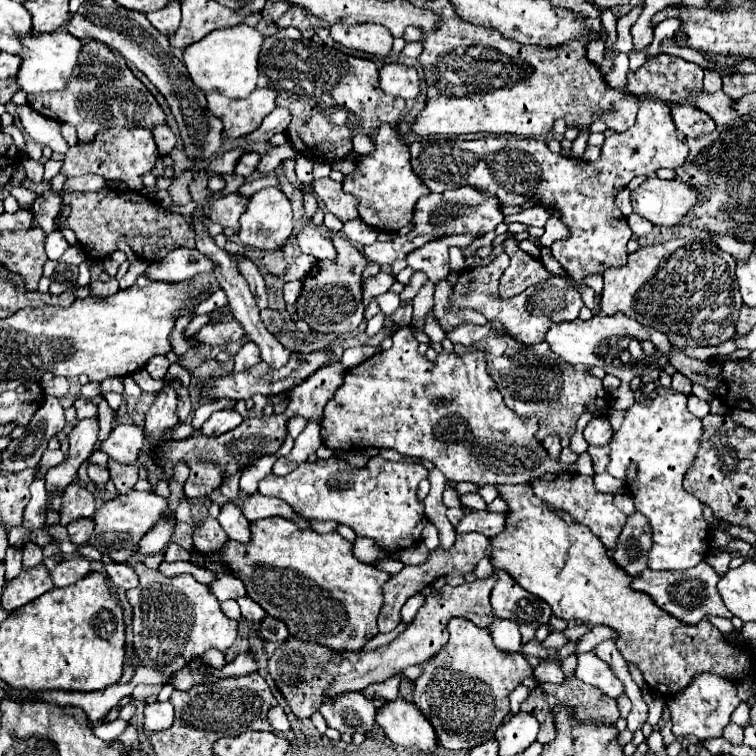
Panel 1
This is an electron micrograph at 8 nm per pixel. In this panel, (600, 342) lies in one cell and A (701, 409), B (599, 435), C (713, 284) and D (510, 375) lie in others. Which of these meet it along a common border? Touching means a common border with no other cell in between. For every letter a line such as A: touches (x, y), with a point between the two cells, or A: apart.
A: apart
B: apart
C: touches (641, 323)
D: touches (563, 358)

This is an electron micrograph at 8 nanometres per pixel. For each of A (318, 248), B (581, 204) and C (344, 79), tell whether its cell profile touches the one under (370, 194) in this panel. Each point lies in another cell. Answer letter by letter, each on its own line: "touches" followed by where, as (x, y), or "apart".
A: apart
B: touches (415, 173)
C: touches (389, 125)

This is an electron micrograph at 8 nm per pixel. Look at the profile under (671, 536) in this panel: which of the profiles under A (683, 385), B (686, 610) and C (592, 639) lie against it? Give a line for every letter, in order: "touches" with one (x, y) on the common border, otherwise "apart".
A: touches (678, 391)
B: touches (675, 570)
C: apart

